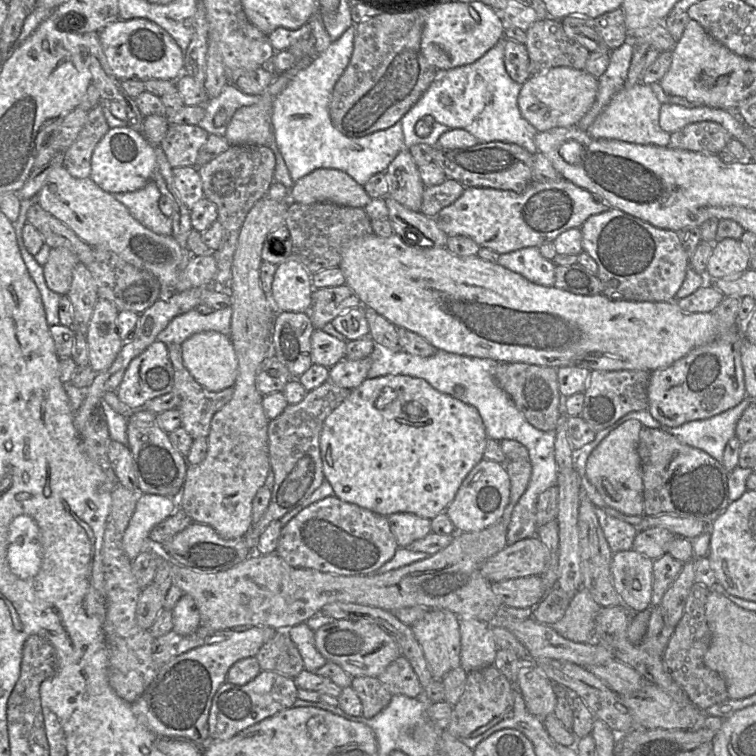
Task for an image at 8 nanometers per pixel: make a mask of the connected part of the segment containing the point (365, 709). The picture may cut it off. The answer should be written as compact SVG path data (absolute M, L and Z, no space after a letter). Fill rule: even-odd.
M352 677L351 686L362 704L362 716L373 718L391 701L392 694L375 677Z

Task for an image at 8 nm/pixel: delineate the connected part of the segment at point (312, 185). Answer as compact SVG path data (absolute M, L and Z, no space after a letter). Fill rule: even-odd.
M319 168L299 179L290 189L290 201L301 204L331 202L364 208L371 198L364 187L338 169Z

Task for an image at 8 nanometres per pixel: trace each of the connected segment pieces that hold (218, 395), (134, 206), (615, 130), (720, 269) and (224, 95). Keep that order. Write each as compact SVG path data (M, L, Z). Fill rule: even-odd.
M166 344L169 358L173 366L173 389L181 401L178 406L181 426L196 439L207 437L213 415L230 401L234 387L221 391L209 391L198 384L182 361L181 345Z
M150 180L137 191L112 195L146 228L160 235L172 235L172 219L165 216L159 208L162 194L155 180Z
M650 85L622 87L586 130L594 139L615 139L640 145L668 146L670 134L659 125L661 104Z
M725 238L713 243L706 268L707 282L737 276L747 269L748 255L739 240Z
M227 83L221 93L209 99L204 105L204 118L198 123L198 126L208 132L225 136L228 124L235 112L245 106L256 104L261 99L261 95L248 95L240 91L233 83ZM223 110L226 113L226 120L222 126L214 126L214 117L218 111Z

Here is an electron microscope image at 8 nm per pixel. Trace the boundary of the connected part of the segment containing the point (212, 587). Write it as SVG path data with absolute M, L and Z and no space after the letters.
M509 502L502 517L493 525L474 532L455 533L453 541L444 549L426 559L388 571L362 576L342 576L314 569L295 568L286 563L277 553L260 555L253 553L245 561L217 573L193 571L177 563L171 563L172 585L191 596L200 614L201 625L214 632L222 632L237 626L271 627L288 630L319 614L330 603L344 602L379 607L388 611L413 606L448 609L458 617L475 618L492 624L503 607L492 590L492 583L481 574L482 564L507 545L507 530L514 505Z

